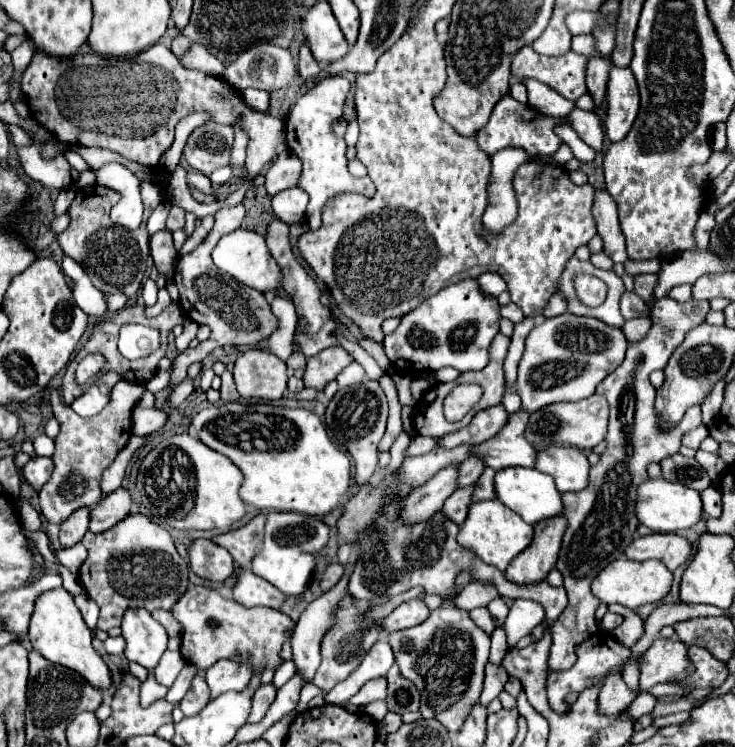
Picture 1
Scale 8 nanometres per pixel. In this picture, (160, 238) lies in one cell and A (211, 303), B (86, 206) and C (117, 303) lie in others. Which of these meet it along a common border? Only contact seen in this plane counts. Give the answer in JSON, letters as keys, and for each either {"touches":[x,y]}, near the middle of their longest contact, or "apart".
{"A":{"touches":[175,265]},"B":{"touches":[149,245]},"C":"apart"}

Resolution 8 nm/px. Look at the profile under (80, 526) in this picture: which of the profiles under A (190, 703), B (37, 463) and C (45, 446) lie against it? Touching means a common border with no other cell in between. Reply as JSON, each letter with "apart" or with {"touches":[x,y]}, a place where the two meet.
{"A":"apart","B":"apart","C":"apart"}

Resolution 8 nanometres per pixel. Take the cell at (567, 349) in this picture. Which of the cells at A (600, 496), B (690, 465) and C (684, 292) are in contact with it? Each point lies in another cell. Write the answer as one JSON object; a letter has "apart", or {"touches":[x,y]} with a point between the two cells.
{"A":{"touches":[613,369]},"B":"apart","C":"apart"}

